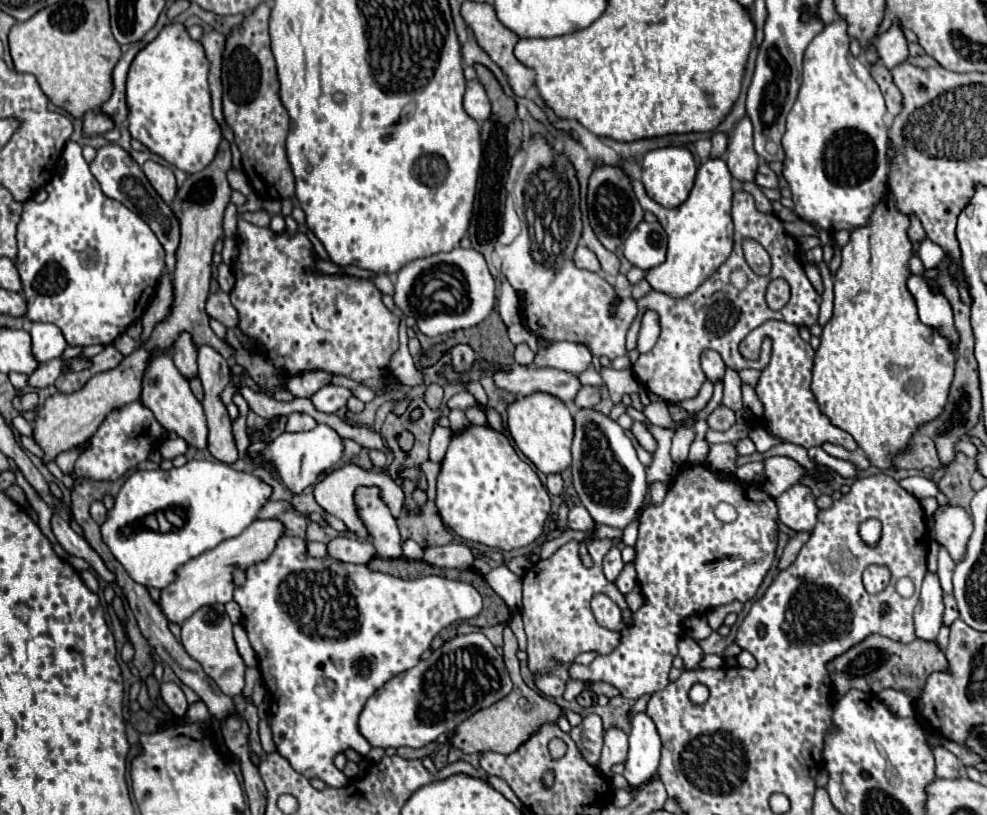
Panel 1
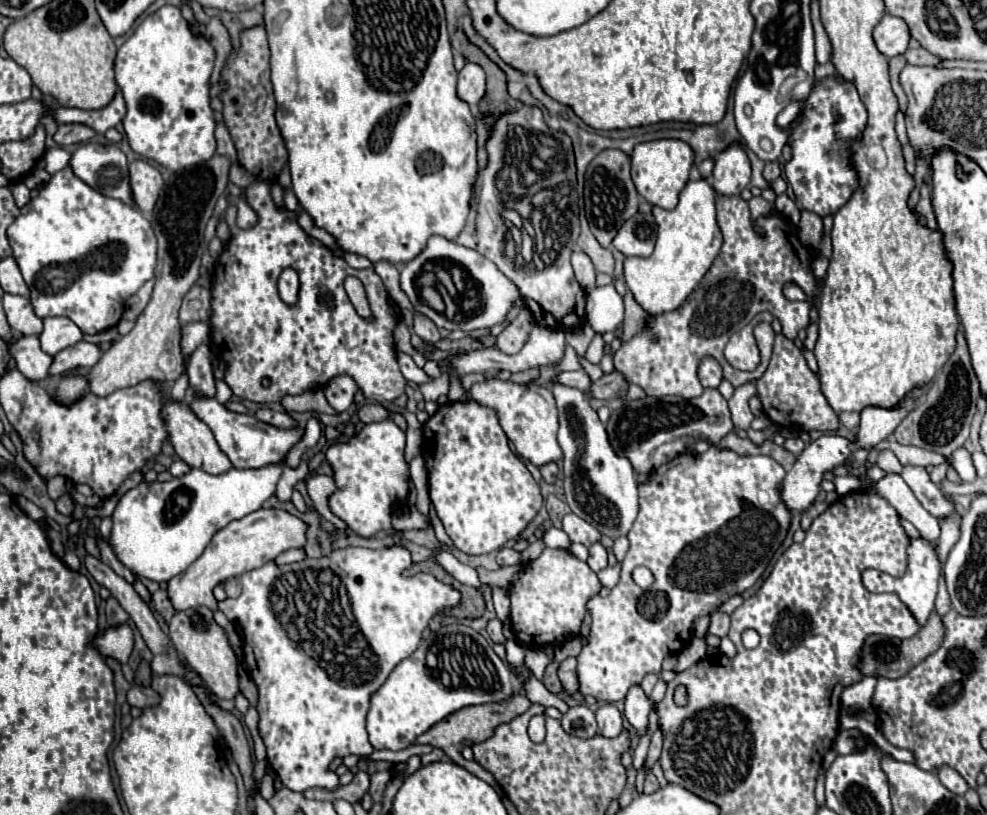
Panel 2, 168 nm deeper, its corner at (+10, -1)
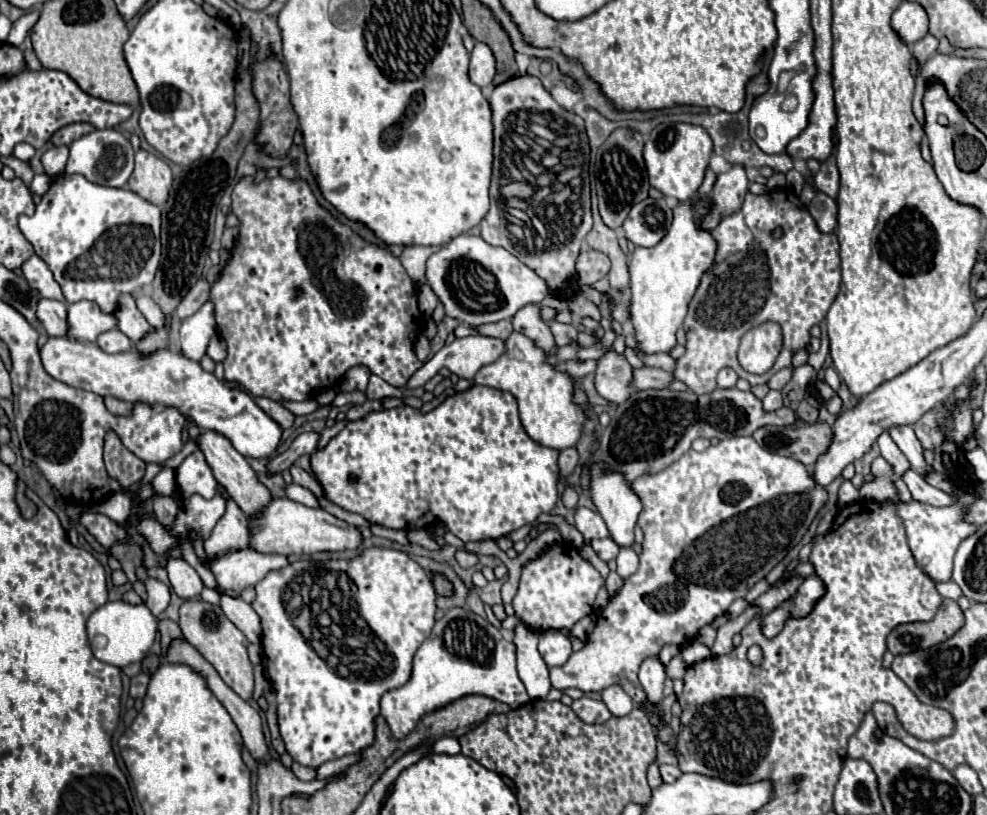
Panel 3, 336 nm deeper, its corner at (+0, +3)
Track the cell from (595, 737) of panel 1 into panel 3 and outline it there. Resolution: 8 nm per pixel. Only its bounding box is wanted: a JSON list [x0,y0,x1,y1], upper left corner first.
[572,696,612,724]

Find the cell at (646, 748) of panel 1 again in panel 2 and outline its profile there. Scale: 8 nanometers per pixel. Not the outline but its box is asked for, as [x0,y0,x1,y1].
[624,686,652,738]

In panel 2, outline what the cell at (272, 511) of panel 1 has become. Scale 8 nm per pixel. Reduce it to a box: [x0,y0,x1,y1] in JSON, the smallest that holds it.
[276,462,308,502]

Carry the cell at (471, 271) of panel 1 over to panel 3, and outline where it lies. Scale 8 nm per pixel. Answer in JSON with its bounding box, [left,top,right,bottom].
[426,234,550,326]

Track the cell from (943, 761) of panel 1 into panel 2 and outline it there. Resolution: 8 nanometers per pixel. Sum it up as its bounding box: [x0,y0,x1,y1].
[938,766,968,796]

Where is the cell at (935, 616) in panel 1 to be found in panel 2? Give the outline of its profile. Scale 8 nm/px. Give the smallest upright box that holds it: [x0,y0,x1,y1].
[862,540,940,626]

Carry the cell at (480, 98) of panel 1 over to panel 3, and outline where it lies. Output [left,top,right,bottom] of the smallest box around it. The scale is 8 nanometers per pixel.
[470,42,496,88]

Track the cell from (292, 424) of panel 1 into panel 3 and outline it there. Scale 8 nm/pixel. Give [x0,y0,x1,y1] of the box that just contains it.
[256,396,294,428]

